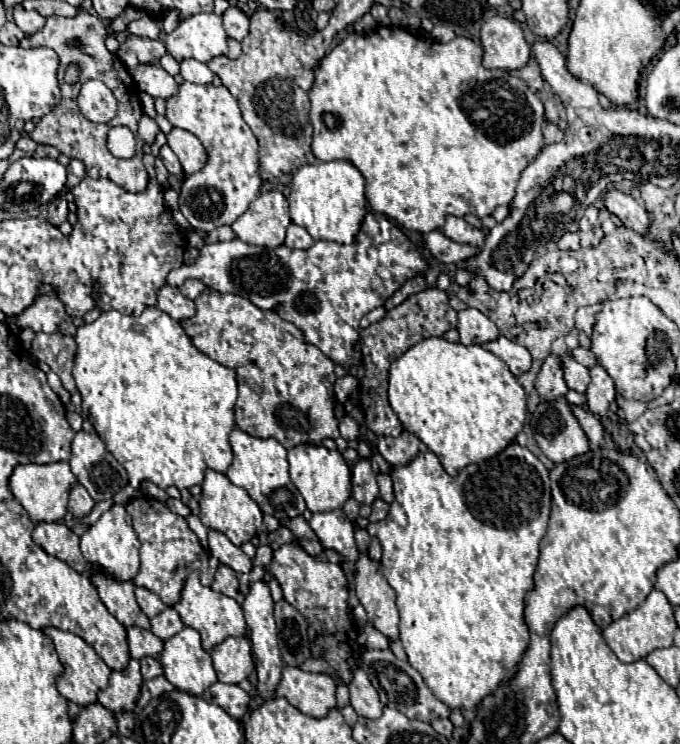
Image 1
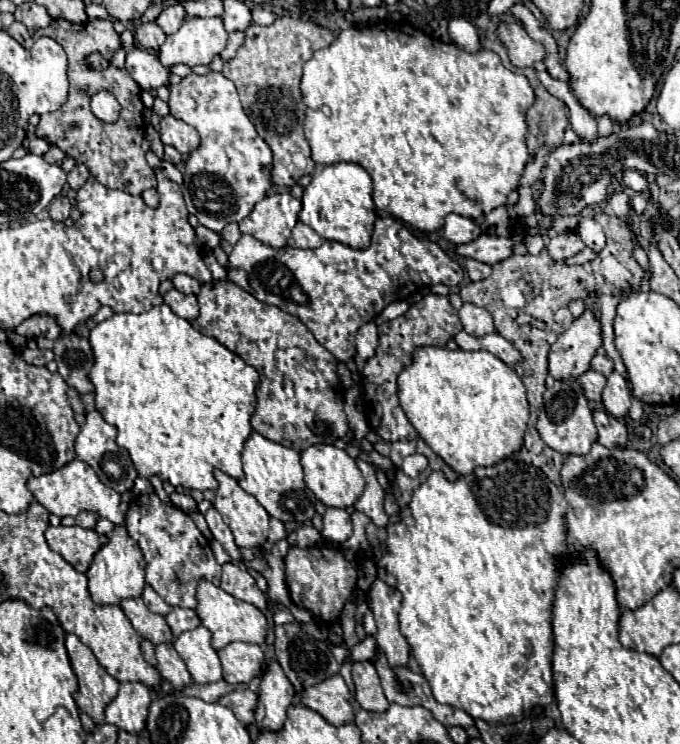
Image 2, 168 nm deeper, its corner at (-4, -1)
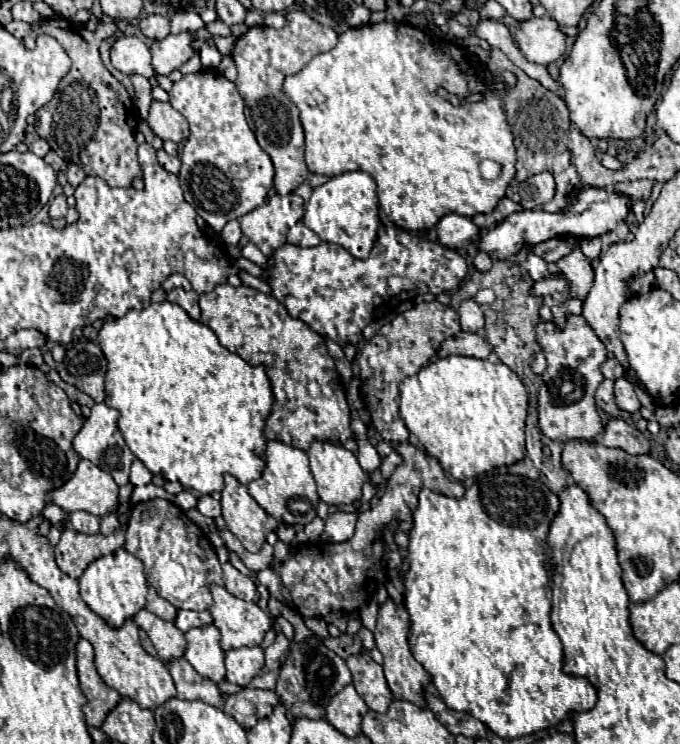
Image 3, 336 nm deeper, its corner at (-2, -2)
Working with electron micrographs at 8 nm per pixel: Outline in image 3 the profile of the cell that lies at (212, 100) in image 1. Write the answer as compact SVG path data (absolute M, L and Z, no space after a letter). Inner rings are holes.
M200 70L174 82L170 104L190 124L190 136L182 150L182 170L178 176L184 198L198 216L216 232L222 232L228 220L238 220L266 202L274 178L272 160L258 146L246 122L244 100L234 82L226 80L218 70Z

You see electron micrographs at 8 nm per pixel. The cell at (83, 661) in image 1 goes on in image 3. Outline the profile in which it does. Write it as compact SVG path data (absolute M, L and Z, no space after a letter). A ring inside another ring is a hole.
M80 640L76 646L76 666L82 692L88 698L86 706L82 708L86 722L88 726L100 728L108 712L122 700L122 696L110 686L106 686L98 676L98 670L94 666L94 650L88 640Z

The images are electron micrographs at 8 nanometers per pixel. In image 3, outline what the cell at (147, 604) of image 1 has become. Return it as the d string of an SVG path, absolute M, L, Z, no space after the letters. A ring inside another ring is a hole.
M154 588L148 590L148 604L146 604L146 610L150 610L152 614L160 616L162 620L168 620L168 622L174 622L176 620L176 608L158 596L158 592Z

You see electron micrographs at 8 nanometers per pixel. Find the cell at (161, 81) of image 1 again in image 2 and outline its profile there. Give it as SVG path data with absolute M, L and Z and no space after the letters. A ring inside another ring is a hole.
M132 49L126 55L126 69L130 77L146 91L158 89L158 87L170 87L170 71L158 61L158 57L152 51L146 49Z

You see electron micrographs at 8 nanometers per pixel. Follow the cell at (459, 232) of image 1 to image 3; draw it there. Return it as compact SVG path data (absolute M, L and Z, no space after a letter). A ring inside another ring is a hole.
M446 214L436 224L436 234L438 242L448 248L460 248L466 242L476 242L480 238L478 226L470 218L458 214Z

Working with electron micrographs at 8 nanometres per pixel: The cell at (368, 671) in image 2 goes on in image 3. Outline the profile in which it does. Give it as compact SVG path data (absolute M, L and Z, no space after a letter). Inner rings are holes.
M354 654L346 664L352 672L352 684L368 708L374 712L386 712L392 702L392 692L386 684L382 666L376 664L370 654Z

